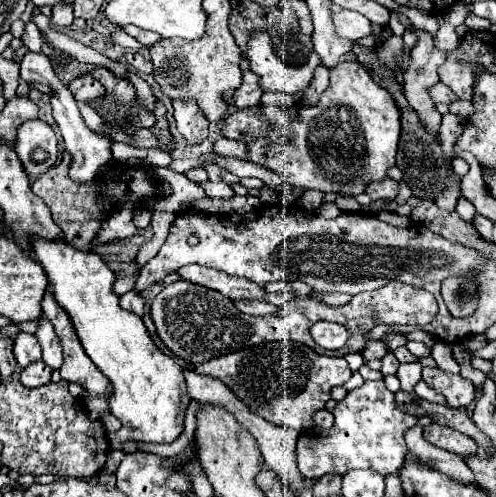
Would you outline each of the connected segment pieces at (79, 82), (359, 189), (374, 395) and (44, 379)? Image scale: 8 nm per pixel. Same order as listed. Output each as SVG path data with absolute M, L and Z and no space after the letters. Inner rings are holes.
M86 75L74 79L68 89L72 91L72 95L78 101L88 103L88 105L90 105L90 101L94 101L94 97L102 97L102 83L94 81L92 77L86 77Z
M338 63L330 69L330 85L320 95L318 103L312 107L276 107L276 105L256 105L248 109L238 109L228 113L222 119L222 137L242 141L248 147L246 159L276 171L290 183L292 187L302 189L318 189L324 193L336 191L346 197L356 197L364 193L364 187L370 181L378 181L386 177L386 171L396 163L396 149L400 139L400 109L392 95L376 85L370 73L358 63Z
M366 381L362 387L348 391L348 395L336 403L334 425L326 431L300 433L296 443L298 469L308 479L318 479L326 473L344 475L350 469L372 469L382 477L396 473L406 457L406 445L402 433L416 425L416 417L398 409L394 393L386 389L384 381Z
M36 361L34 365L28 365L22 369L20 381L26 387L42 387L42 385L50 383L50 373L52 373L52 369L44 361Z

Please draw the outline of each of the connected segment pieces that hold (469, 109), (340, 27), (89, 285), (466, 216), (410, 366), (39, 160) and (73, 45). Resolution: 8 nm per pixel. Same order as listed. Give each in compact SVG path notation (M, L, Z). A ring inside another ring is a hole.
M454 101L452 105L450 105L450 111L452 113L456 113L456 115L460 115L462 119L468 119L472 113L474 113L474 105L470 103L470 101Z
M354 11L334 13L334 27L336 27L338 37L358 41L358 39L362 39L362 37L372 33L370 25L372 23L366 17L362 17L360 13L354 13Z
M34 241L34 259L44 267L44 273L50 279L52 293L60 307L64 307L76 327L76 335L86 351L86 355L94 361L94 365L108 377L112 393L106 397L110 413L116 415L122 423L120 431L110 435L110 447L118 447L116 435L122 441L142 441L142 443L172 443L184 429L184 413L190 403L190 395L184 383L182 367L170 357L164 355L154 341L150 339L142 319L118 305L118 295L114 295L112 285L116 275L106 267L106 263L94 255L80 249L66 241Z
M460 197L460 199L458 199L458 203L456 203L456 213L458 213L464 221L472 221L472 217L474 217L476 209L474 209L474 205L472 205L468 199Z
M418 361L416 363L400 363L400 367L396 371L396 377L400 379L402 389L412 391L414 385L420 381L420 371L422 371L422 365Z
M26 121L18 127L16 153L28 175L42 175L58 159L58 139L54 129L40 121Z
M49 29L45 32L45 38L53 48L60 50L82 63L104 66L110 69L116 77L120 77L120 79L128 79L128 69L126 69L124 65L112 61L105 55L90 47L86 47L68 35Z

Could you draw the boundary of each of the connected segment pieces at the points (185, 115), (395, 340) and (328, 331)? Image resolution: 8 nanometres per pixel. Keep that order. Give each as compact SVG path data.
M174 99L174 119L188 143L202 143L208 137L208 119L194 99Z
M391 332L383 338L383 342L387 345L389 350L394 351L400 346L405 346L407 339L403 334Z
M318 321L310 327L310 335L322 349L342 349L348 341L348 333L344 325L330 323L330 321Z

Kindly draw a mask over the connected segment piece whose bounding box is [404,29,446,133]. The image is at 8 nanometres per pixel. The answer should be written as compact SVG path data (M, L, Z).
M420 29L416 33L419 39L404 73L404 95L428 133L438 133L441 114L428 95L428 87L438 81L436 69L446 59L446 53L434 47L429 33Z

